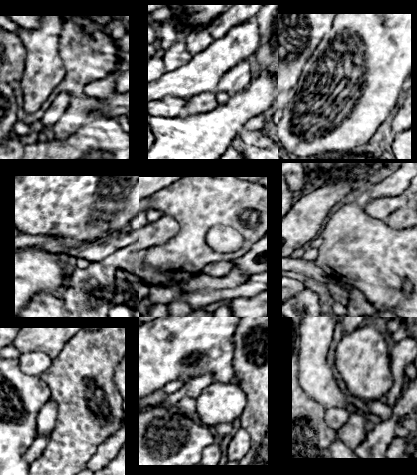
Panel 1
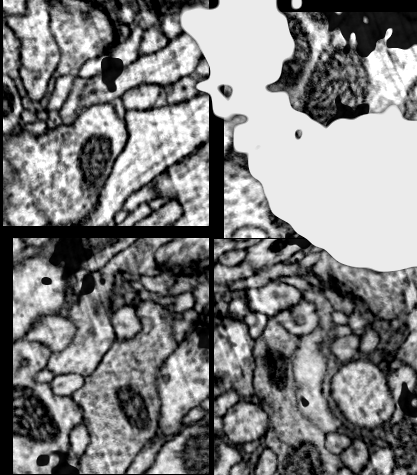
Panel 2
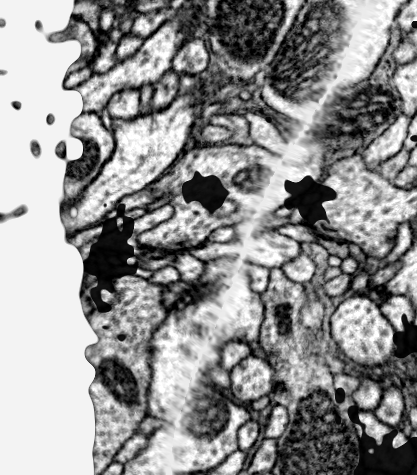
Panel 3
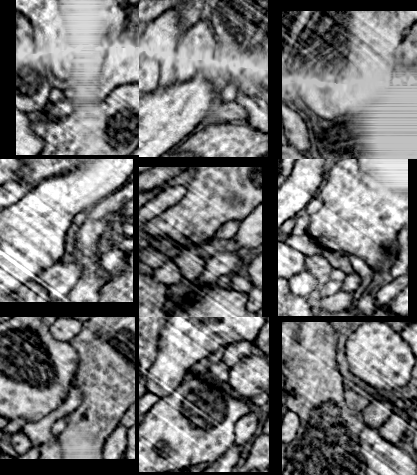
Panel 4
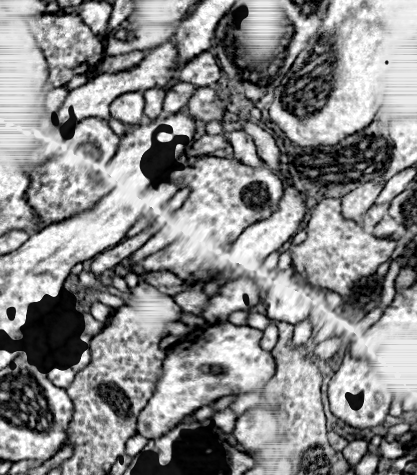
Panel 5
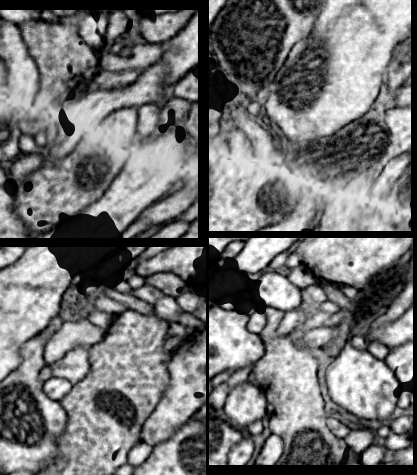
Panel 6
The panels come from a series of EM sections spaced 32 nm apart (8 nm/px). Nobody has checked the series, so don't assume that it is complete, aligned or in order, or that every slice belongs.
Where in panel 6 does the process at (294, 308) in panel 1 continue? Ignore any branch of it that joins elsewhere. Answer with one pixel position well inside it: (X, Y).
(292, 319)

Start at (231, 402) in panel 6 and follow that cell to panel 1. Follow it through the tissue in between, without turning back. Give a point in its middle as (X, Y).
(221, 404)

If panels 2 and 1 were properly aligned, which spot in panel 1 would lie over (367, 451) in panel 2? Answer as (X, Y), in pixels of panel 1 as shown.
(364, 427)

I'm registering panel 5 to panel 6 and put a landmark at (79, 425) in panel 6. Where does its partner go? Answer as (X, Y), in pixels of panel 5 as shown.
(82, 414)

